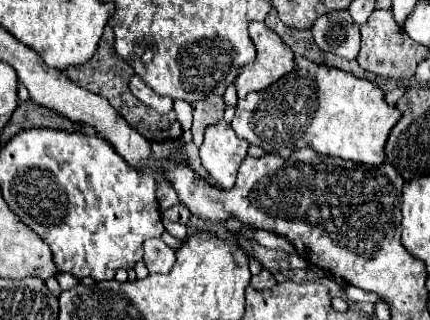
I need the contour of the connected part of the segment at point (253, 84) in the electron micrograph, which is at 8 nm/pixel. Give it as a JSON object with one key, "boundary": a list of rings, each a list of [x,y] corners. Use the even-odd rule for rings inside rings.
{"boundary":[[[251,22],[249,34],[255,42],[257,58],[253,64],[243,66],[235,80],[239,98],[245,98],[249,92],[259,92],[277,82],[283,74],[295,70],[295,56],[291,48],[283,44],[283,40],[263,22]]]}

